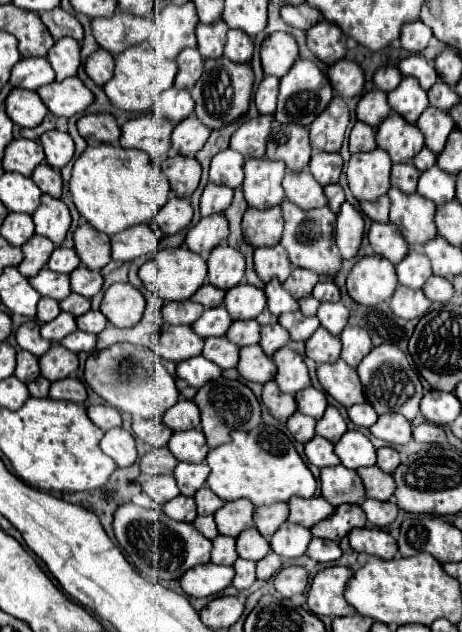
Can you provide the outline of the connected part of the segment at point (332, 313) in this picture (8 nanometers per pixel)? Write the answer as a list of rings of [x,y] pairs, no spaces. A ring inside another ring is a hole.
[[[323,302],[317,310],[317,318],[321,320],[323,328],[327,328],[333,336],[339,336],[347,324],[349,310],[343,306],[343,302],[333,302],[333,304]]]

